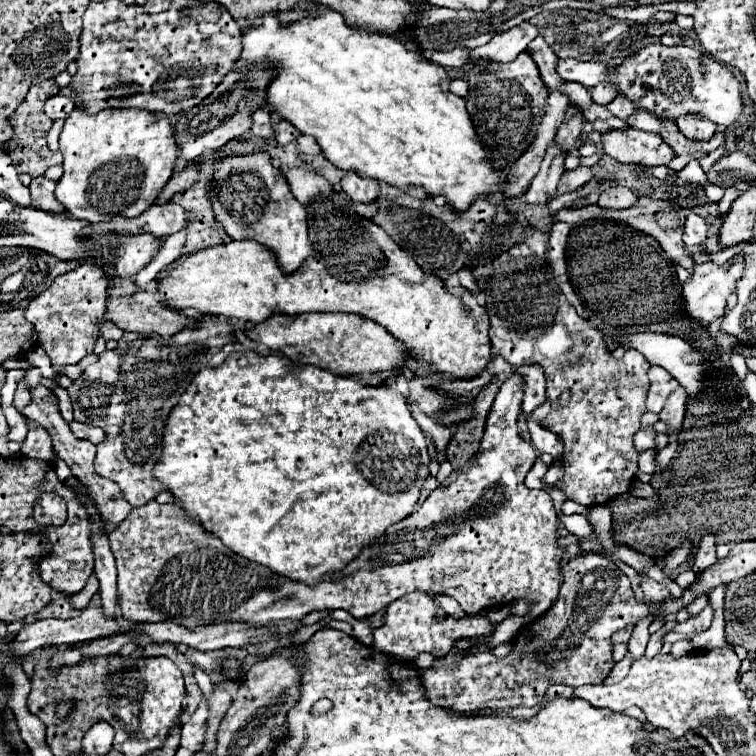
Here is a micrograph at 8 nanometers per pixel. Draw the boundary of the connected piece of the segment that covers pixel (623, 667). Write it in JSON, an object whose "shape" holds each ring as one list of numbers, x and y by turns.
{"shape":[[627,653,627,657,623,659,623,661,619,661,619,663,615,663,615,667,613,667,613,671,605,677,605,681,603,681,603,685,613,685,613,683,619,683,627,673,629,673,629,667,631,667,631,663,633,663,633,659,631,659,631,655]]}

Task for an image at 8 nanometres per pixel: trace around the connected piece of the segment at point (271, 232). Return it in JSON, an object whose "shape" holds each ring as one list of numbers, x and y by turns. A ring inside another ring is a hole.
{"shape":[[261,151,247,157,225,157,215,165,211,185,211,203,215,219,225,227,235,241,257,241,267,247,283,273,293,273,311,255,311,241,307,235,307,211,293,197,285,177,271,165,269,153]]}

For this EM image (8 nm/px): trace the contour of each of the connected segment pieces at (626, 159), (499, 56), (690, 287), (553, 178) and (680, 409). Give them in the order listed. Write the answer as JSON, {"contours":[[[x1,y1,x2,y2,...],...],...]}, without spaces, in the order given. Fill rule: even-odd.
{"contours":[[[639,129,629,131,609,131,603,135,605,153,621,163,641,163,647,167,669,165,675,157,673,149,657,135]],[[521,23,519,27,495,35,489,43,471,49,471,59,479,61,493,61,493,63,509,63,519,53,525,51,525,47,539,35,537,27,531,23]],[[735,255,729,265,717,265,713,261,699,263,693,271,693,277,683,285,685,311,705,325,715,321,717,317,723,317,727,311,727,297,737,291,737,281,743,277,743,271,745,271,745,255]],[[551,143,549,151,541,163,539,173,535,175,535,179,531,181,531,185,525,193,525,203,529,203,529,205,547,205,549,203,549,199,557,193,559,179,565,171,563,161,565,161,565,155,561,155,561,151,557,151,555,143]],[[679,387,665,403,663,411,659,413,659,419,667,425,669,433,671,431,679,431,683,415,685,415,685,403,687,403,687,391,683,387]]]}

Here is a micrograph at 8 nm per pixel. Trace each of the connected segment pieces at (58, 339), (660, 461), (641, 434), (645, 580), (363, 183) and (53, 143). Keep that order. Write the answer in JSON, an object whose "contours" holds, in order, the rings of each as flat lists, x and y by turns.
{"contours":[[[83,263,81,267,59,275,53,287,37,295,25,309,25,319,32,322,38,335,38,345,51,357,55,371,79,363,85,355,93,353,95,341,101,335,101,321,105,321,107,303,107,283,101,279,101,271,93,263]],[[673,435,673,439,669,439,669,445,667,445,665,449,657,451,657,455,655,455,655,467,657,467,657,473,661,473,661,471,669,465,669,461,671,461,673,455,675,455,675,451,677,451,677,435]],[[654,429,639,430,633,439,636,451,641,453,647,449,655,448,656,434]],[[639,573,639,585,641,585,645,597,647,597,651,603,659,603,659,601,667,599,667,595,671,595,661,583,657,583,657,581,649,579,649,577,643,577,641,573]],[[347,171,341,179,341,189,355,201,369,203,379,197,379,183,371,177,361,177,355,171]],[[63,119,53,121,53,127,51,127,46,137,47,145,52,151,59,149,59,133,61,133,61,129,63,129]]]}

